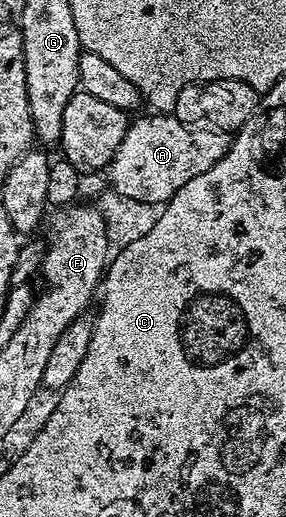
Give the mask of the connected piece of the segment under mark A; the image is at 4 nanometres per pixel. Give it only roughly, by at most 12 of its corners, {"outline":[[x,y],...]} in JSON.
{"outline":[[173,115],[131,120],[109,188],[170,201],[216,167],[229,132]]}

